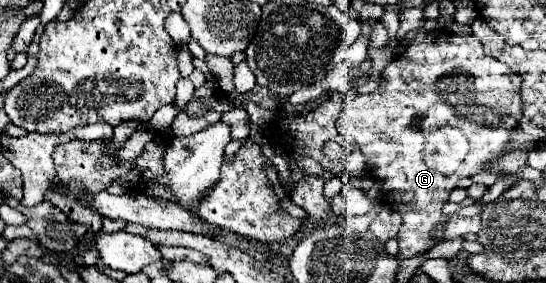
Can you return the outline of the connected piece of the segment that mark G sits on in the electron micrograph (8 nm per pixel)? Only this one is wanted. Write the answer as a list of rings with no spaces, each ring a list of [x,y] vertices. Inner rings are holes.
[[[446,32],[430,34],[430,38],[420,44],[406,46],[406,50],[384,68],[382,76],[384,82],[378,84],[374,92],[344,100],[336,126],[340,134],[352,134],[360,146],[368,164],[368,176],[380,186],[380,202],[400,212],[402,226],[396,240],[400,244],[398,260],[404,260],[426,254],[438,244],[434,232],[448,220],[442,206],[458,182],[472,178],[482,172],[486,164],[494,164],[504,156],[510,136],[522,118],[522,80],[504,62],[484,54],[476,36]]]

